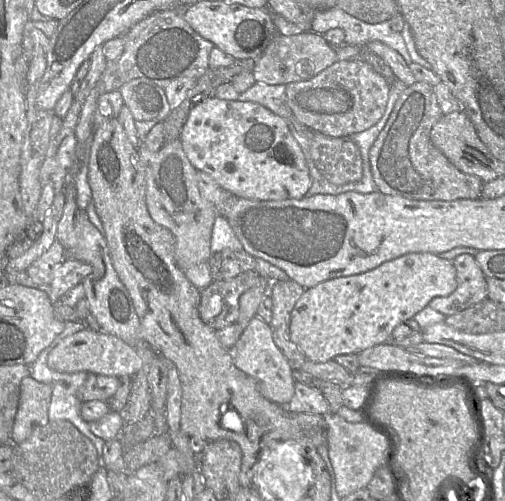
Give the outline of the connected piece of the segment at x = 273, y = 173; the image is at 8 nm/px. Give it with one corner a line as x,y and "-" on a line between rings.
213,97
197,104
183,125
180,141
197,171
208,174
237,197
257,201
302,199
311,187
302,149
286,121
256,102

